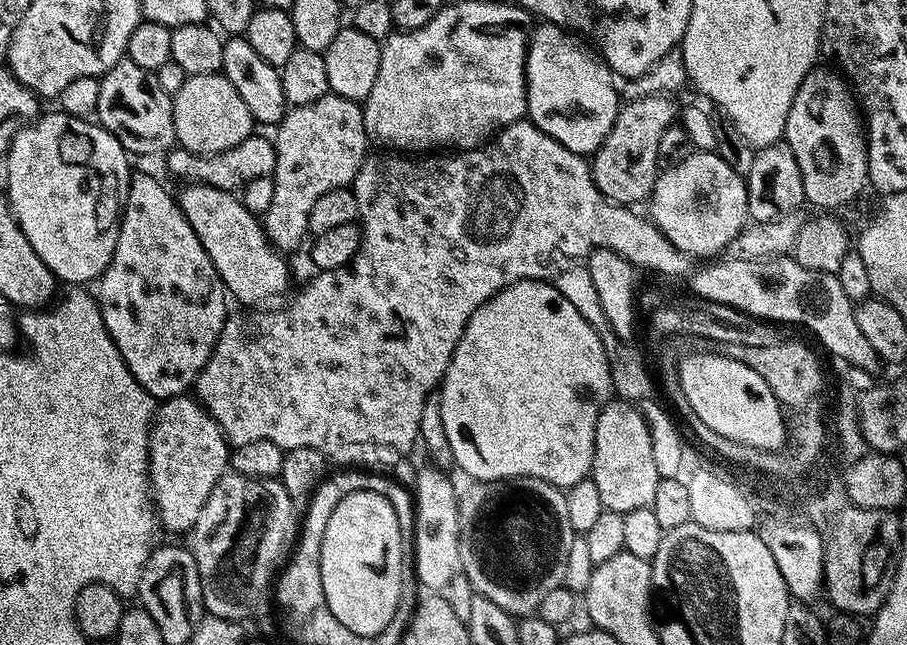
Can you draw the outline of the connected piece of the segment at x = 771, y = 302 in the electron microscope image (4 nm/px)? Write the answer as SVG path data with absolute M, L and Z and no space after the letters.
M788 254L771 256L769 260L717 259L706 268L693 271L693 297L700 297L712 306L721 304L724 308L737 308L748 316L756 316L760 322L775 322L781 326L801 324L809 328L838 360L844 360L853 369L861 368L872 372L881 367L881 360L874 354L874 346L866 342L862 329L858 326L856 304L846 298L835 272L806 270Z

